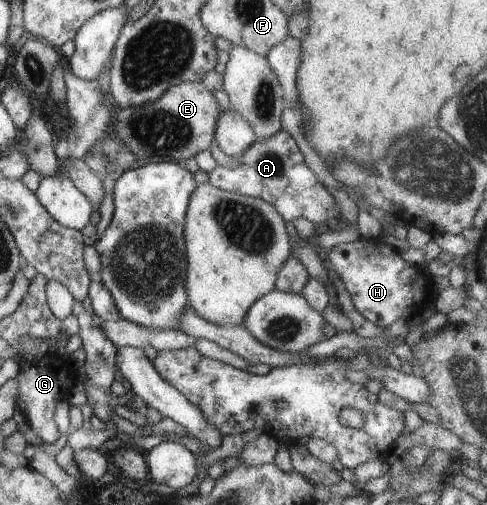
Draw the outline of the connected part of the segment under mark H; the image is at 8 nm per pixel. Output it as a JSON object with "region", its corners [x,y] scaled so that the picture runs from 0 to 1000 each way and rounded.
{"region":[[[739,469],[686,487],[661,505],[674,521],[674,537],[686,535],[706,558],[731,614],[776,648],[797,650],[817,632],[838,638],[889,600],[897,576],[887,547],[875,545],[871,533],[838,523],[819,497],[793,485],[784,473]]]}

